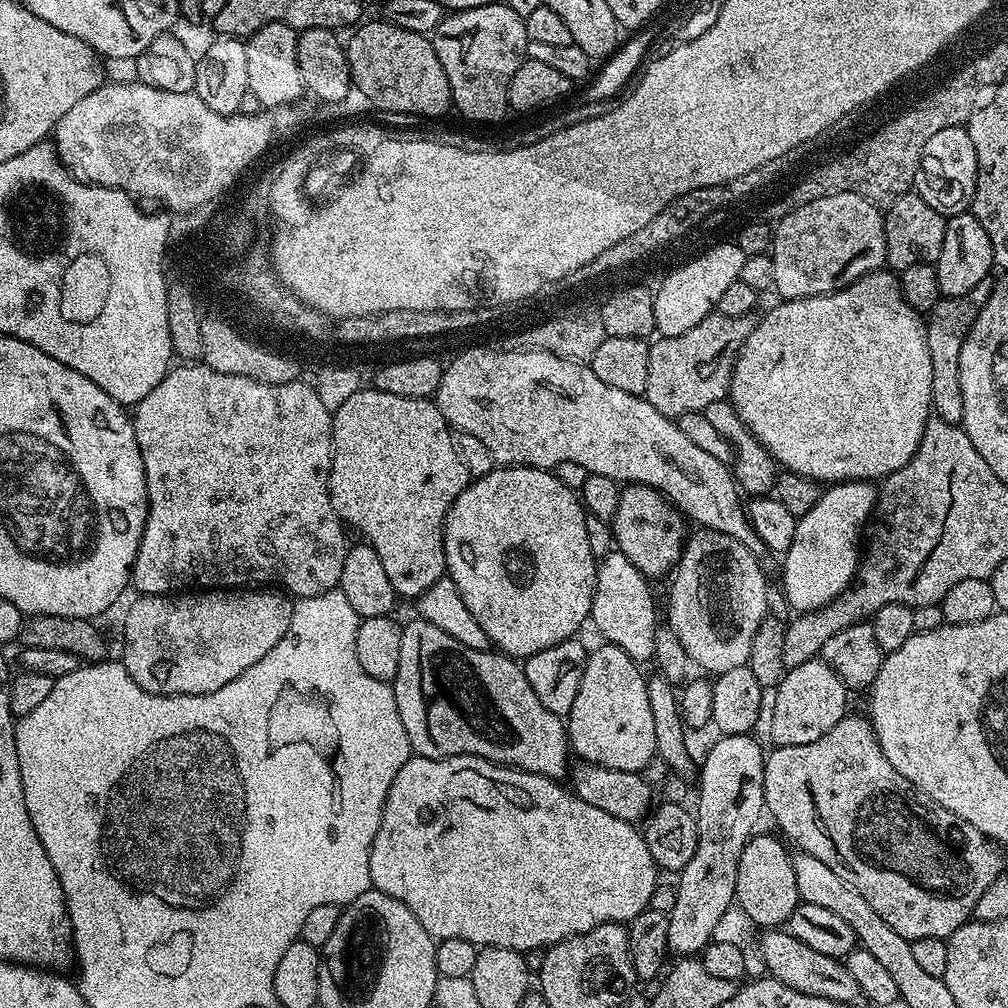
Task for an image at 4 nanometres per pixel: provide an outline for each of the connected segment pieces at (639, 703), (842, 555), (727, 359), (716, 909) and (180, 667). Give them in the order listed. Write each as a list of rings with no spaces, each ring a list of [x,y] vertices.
[[[604,642],[601,643],[601,648],[592,648],[588,653],[588,661],[586,662],[586,670],[582,674],[582,686],[578,686],[578,698],[574,698],[574,706],[566,717],[566,727],[568,729],[568,743],[571,751],[576,752],[581,761],[589,764],[600,764],[603,768],[610,770],[626,770],[627,772],[645,771],[651,760],[656,756],[656,743],[654,742],[654,714],[650,714],[650,698],[646,698],[646,686],[648,685],[645,673],[640,673],[641,665],[637,661],[630,658],[630,654],[626,654],[626,650],[618,650],[618,646]]]
[[[867,480],[836,482],[825,487],[818,502],[814,502],[813,509],[806,510],[806,514],[797,519],[794,542],[790,542],[787,552],[782,556],[784,596],[793,608],[793,613],[818,610],[848,589],[856,576],[862,555],[862,533],[866,521],[873,515],[877,495],[877,485]]]
[[[714,311],[698,326],[686,330],[686,334],[677,336],[660,336],[653,339],[648,345],[650,363],[646,365],[646,390],[644,399],[658,410],[658,414],[679,418],[691,412],[703,412],[710,402],[718,402],[728,396],[728,388],[732,385],[732,367],[736,365],[736,355],[740,347],[746,342],[750,330],[754,330],[757,317],[749,314],[746,316],[727,316]]]
[[[721,735],[720,740],[716,740],[712,744],[712,749],[704,756],[704,761],[699,761],[698,772],[700,768],[700,789],[696,792],[696,808],[694,807],[694,815],[696,817],[696,829],[698,830],[698,850],[694,850],[694,858],[690,858],[690,862],[686,862],[686,866],[680,869],[678,879],[675,881],[676,901],[674,902],[674,910],[667,913],[668,917],[668,951],[680,958],[692,958],[704,951],[704,947],[712,943],[714,930],[717,929],[718,923],[722,916],[726,914],[728,909],[733,907],[736,898],[736,883],[738,882],[738,862],[742,858],[742,850],[748,845],[754,833],[757,831],[756,823],[760,820],[760,815],[765,815],[764,807],[764,762],[766,759],[765,749],[760,749],[760,744],[755,740],[755,735],[747,736],[725,736]]]
[[[244,586],[239,590],[196,590],[191,594],[137,595],[124,616],[124,669],[155,696],[210,694],[226,682],[234,682],[242,670],[250,670],[258,658],[266,658],[286,634],[293,601],[283,591]]]

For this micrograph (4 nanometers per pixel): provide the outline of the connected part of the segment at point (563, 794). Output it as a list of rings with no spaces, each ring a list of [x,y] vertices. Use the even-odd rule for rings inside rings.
[[[413,754],[406,766],[398,770],[398,778],[394,778],[390,794],[386,794],[380,829],[378,834],[374,834],[374,842],[370,846],[372,888],[402,901],[415,914],[418,922],[422,922],[433,940],[439,942],[446,938],[466,938],[466,942],[477,946],[509,948],[521,954],[529,954],[535,948],[547,950],[553,944],[603,924],[627,925],[648,907],[650,894],[654,894],[658,883],[656,875],[656,863],[636,824],[627,824],[622,818],[614,818],[614,814],[606,814],[606,810],[598,810],[598,806],[590,806],[590,802],[582,802],[582,798],[578,798],[563,783],[533,772],[505,768],[480,756],[447,756],[435,760]]]

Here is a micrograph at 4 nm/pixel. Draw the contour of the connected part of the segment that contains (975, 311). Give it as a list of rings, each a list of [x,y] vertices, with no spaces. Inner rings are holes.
[[[987,279],[978,282],[974,290],[966,290],[966,294],[945,296],[926,314],[924,329],[926,346],[930,346],[932,411],[939,419],[951,424],[962,425],[962,384],[958,382],[958,354],[962,350],[962,342],[966,342],[970,326],[974,326],[982,306],[986,306],[990,298],[992,285],[993,281]]]

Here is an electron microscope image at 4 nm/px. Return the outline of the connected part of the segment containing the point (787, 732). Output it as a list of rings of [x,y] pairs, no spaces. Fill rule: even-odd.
[[[821,659],[811,660],[787,669],[783,679],[777,684],[772,702],[772,714],[768,732],[775,747],[798,746],[822,738],[831,727],[847,715],[848,689],[837,674]]]

